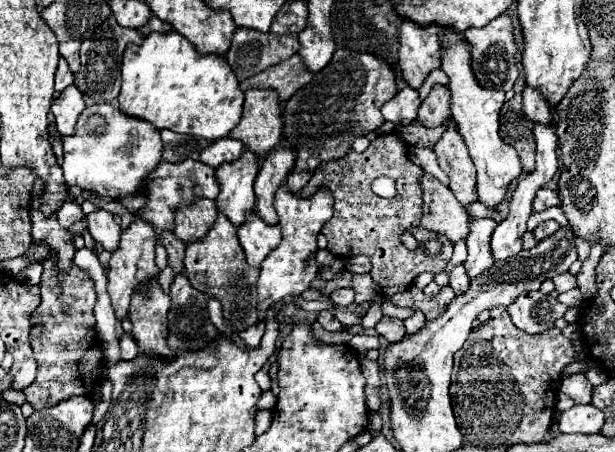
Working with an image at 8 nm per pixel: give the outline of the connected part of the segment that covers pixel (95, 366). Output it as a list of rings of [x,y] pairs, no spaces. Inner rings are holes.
[[[35,242],[35,248],[29,248],[25,256],[31,256],[31,262],[43,264],[43,280],[41,288],[41,304],[31,312],[31,322],[43,326],[43,332],[37,338],[31,338],[31,348],[37,360],[37,376],[23,390],[25,400],[33,406],[33,410],[51,408],[71,396],[87,396],[95,394],[95,386],[101,384],[101,368],[103,352],[95,332],[95,316],[93,306],[97,300],[93,280],[85,270],[75,268],[71,264],[69,272],[61,272],[57,266],[57,254],[51,246],[43,242]]]

